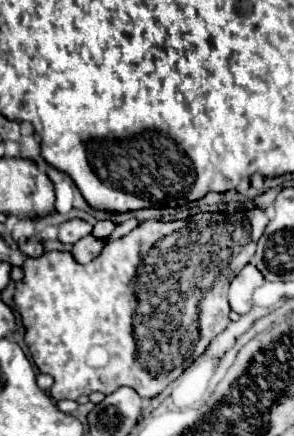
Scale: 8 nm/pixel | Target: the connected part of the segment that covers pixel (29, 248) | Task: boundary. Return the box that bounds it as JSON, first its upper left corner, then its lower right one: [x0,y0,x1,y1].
[21,240,45,256]

